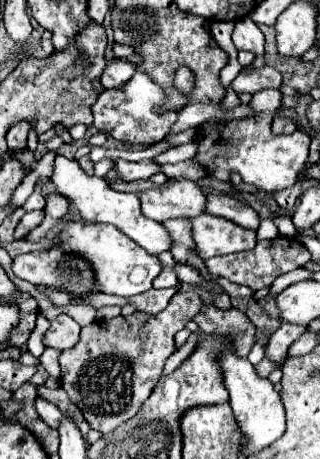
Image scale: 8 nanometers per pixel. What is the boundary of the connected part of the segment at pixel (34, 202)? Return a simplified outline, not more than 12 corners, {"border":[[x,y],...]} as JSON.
{"border":[[36,183],[33,193],[23,208],[26,212],[42,210],[45,199],[41,193],[41,183]]}

